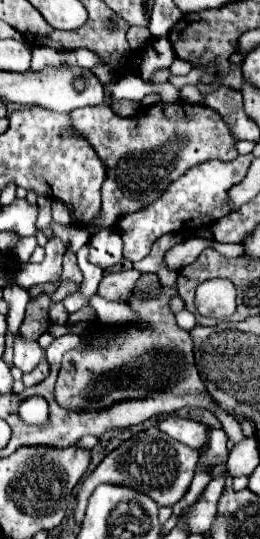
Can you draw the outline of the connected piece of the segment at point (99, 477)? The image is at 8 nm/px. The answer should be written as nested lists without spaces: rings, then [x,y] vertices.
[[[157,426],[147,428],[129,440],[125,440],[119,448],[115,448],[111,454],[107,454],[101,464],[81,482],[79,494],[77,494],[77,510],[75,510],[75,520],[81,522],[85,516],[85,506],[89,496],[99,484],[123,484],[129,488],[135,488],[141,494],[147,494],[153,498],[159,506],[173,506],[179,502],[185,492],[189,490],[189,484],[195,474],[195,466],[199,460],[199,450],[193,450],[171,436],[165,436]]]

